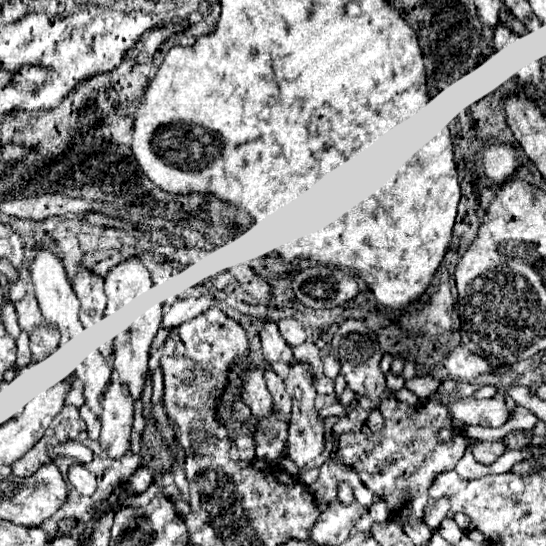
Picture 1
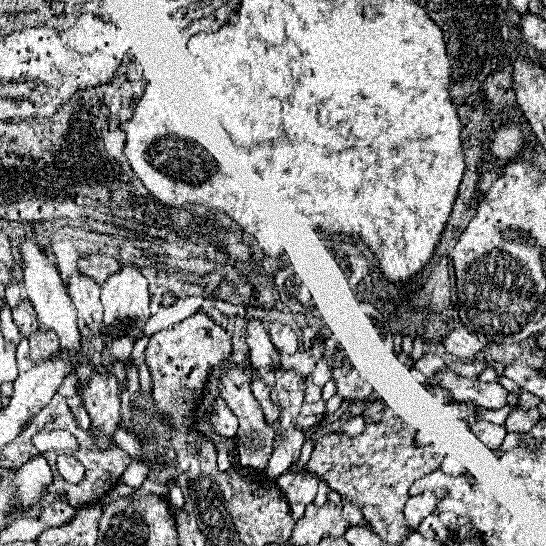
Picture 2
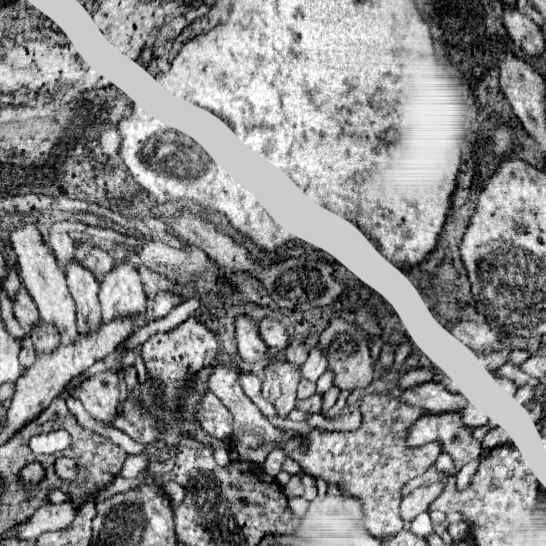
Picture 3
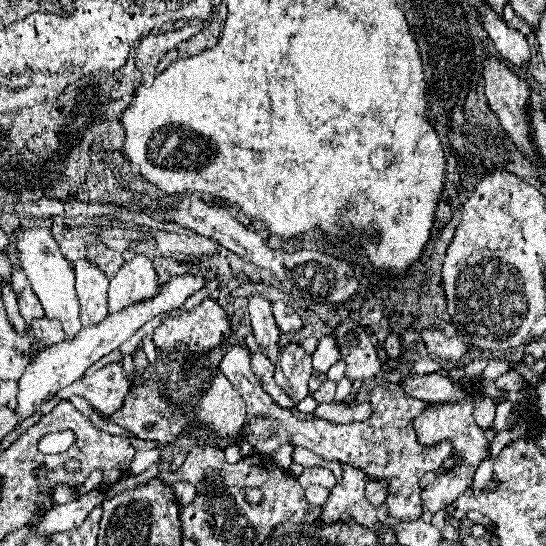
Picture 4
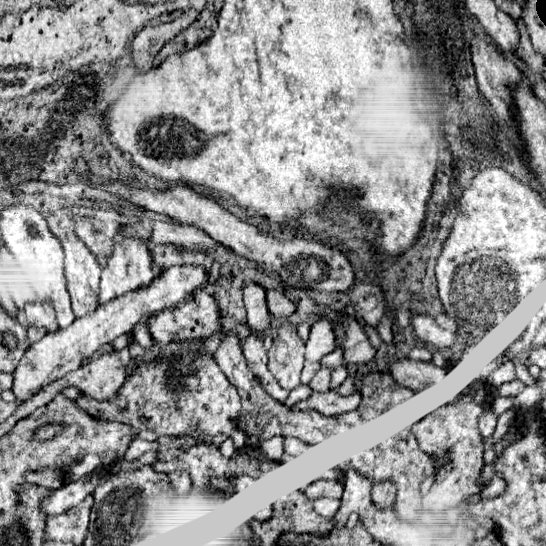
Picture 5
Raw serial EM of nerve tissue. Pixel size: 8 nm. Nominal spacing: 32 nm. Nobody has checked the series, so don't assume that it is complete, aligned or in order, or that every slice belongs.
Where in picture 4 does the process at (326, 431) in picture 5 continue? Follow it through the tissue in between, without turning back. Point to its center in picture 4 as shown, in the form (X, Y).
(385, 447)

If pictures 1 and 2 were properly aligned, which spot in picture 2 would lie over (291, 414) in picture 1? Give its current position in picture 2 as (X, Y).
(276, 423)

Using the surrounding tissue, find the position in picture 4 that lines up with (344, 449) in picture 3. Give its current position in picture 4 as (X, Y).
(361, 438)

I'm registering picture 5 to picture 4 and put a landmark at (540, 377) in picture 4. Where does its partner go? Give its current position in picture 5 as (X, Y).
(544, 384)

